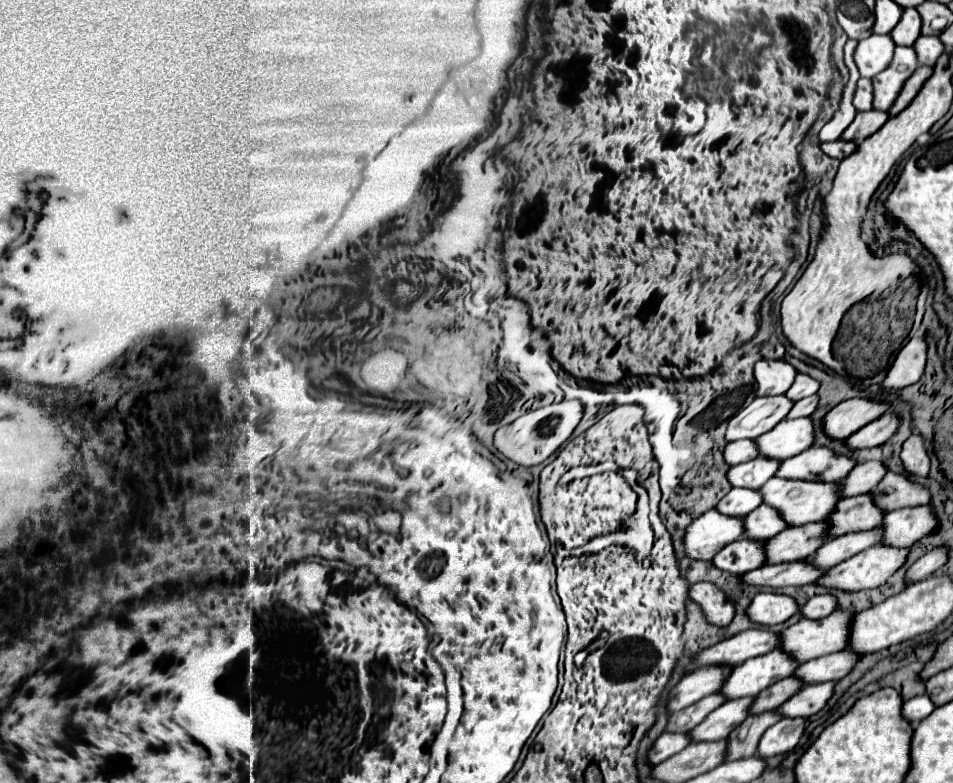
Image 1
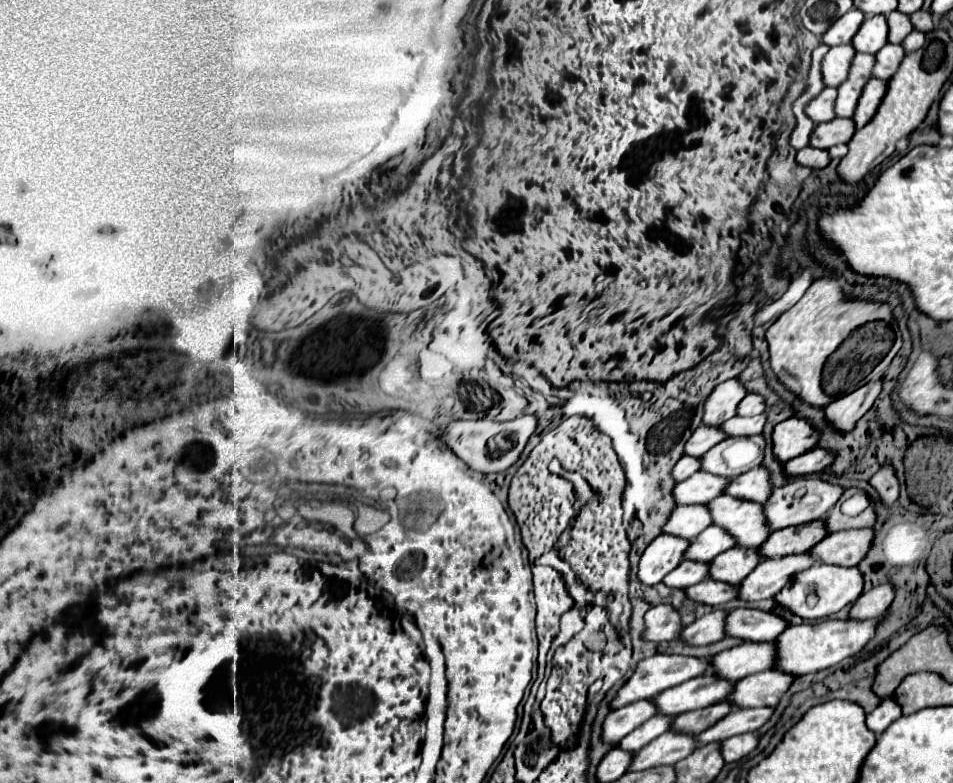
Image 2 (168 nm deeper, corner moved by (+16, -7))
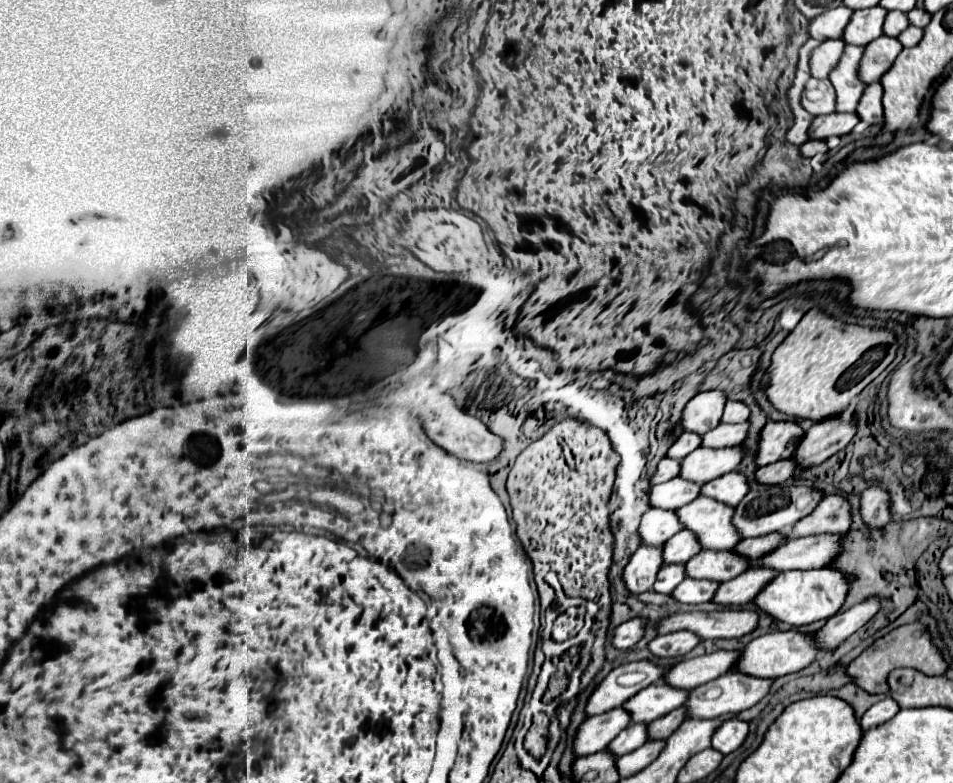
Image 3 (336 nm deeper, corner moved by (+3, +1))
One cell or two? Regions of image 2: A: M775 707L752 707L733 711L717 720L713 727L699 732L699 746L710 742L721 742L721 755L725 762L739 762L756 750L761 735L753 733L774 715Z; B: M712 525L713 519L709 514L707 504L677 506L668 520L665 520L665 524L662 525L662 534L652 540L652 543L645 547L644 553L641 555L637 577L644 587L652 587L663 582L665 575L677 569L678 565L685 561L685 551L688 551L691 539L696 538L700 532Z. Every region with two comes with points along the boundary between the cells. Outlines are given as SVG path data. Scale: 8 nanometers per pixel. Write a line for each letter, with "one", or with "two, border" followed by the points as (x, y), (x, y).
A: two, border (752, 732), (735, 734), (721, 742)
B: two, border (662, 533), (676, 534), (679, 537), (685, 537), (690, 540)

